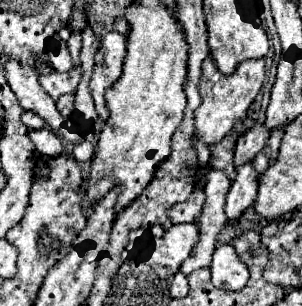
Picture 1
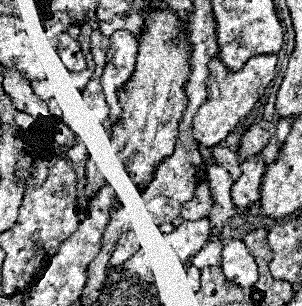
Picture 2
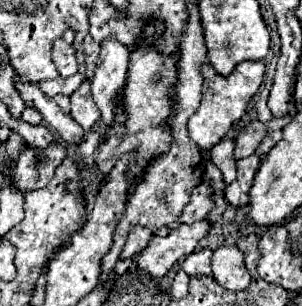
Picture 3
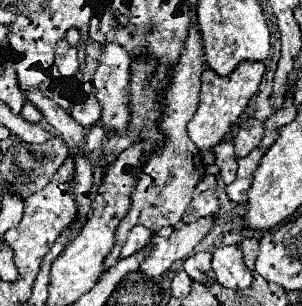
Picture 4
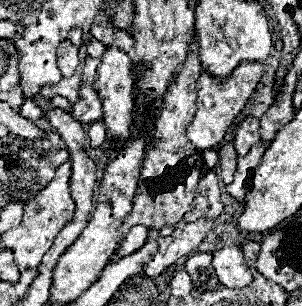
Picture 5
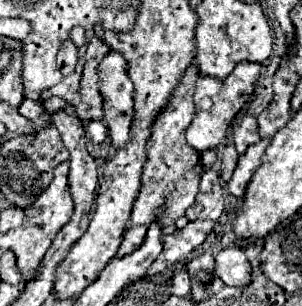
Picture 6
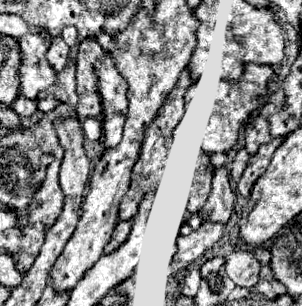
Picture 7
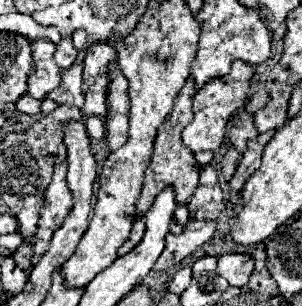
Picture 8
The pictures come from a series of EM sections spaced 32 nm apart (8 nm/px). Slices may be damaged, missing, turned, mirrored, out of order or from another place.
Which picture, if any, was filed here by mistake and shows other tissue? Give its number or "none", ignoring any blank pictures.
none

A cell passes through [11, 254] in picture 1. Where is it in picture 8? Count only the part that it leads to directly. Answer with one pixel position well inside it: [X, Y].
[14, 280]

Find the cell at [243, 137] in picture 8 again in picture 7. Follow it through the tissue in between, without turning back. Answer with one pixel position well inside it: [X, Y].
[257, 134]

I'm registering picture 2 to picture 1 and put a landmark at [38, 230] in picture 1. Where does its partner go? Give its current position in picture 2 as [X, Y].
[29, 234]

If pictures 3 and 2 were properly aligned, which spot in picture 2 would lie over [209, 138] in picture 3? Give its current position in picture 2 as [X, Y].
[212, 137]

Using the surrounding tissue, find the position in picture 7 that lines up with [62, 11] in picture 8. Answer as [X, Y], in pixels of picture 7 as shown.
[52, 9]

